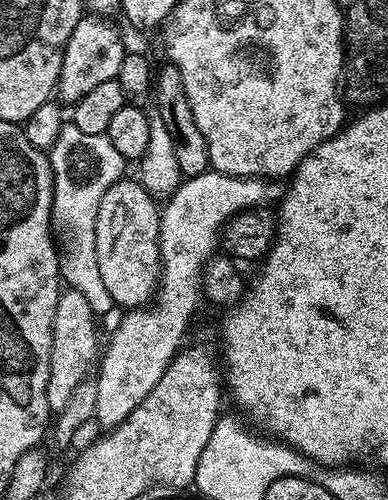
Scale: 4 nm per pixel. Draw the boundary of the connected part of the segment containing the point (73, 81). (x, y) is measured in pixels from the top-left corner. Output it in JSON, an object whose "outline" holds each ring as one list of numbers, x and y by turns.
{"outline":[[102,17,82,18,76,29,72,29,72,37,68,37,68,45,64,49,64,61,60,65,60,77,56,88,57,98,63,104,73,105,94,86,102,84,103,81,117,79,120,61,124,61,127,50,127,44,122,44,121,33,110,21]]}

